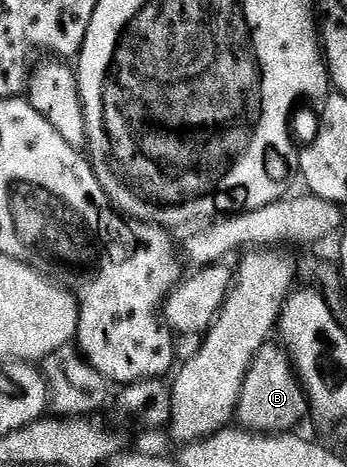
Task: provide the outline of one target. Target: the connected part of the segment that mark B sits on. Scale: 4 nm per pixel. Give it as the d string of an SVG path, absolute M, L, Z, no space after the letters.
M279 344L263 346L253 356L249 372L241 388L241 400L235 409L235 418L242 429L256 436L286 434L308 415L309 403L299 376L291 364L291 357Z

